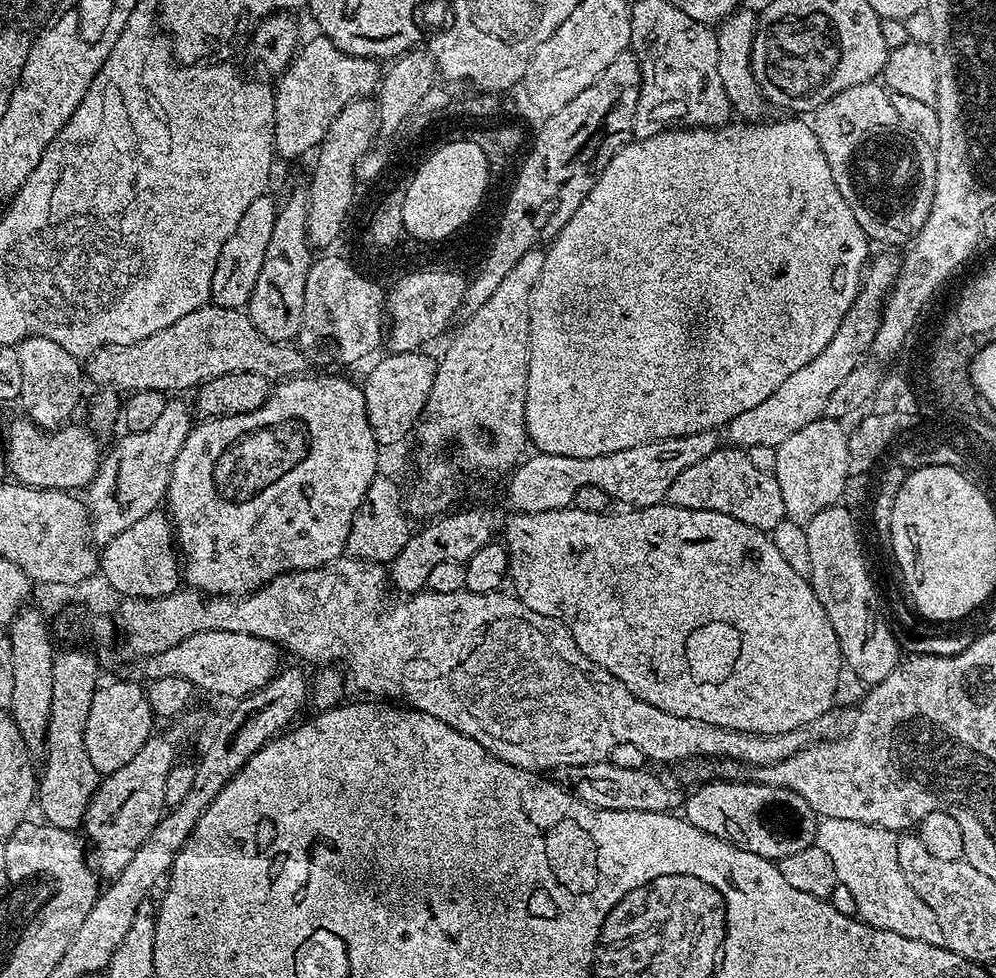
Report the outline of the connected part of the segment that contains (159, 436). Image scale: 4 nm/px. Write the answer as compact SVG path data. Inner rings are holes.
M180 398L169 399L166 410L162 410L158 422L145 432L128 432L112 448L112 453L103 457L95 479L86 490L86 503L90 513L90 531L97 545L109 544L122 530L130 530L134 522L142 522L146 514L157 511L165 503L168 494L168 483L172 477L172 467L194 427L193 413L180 401Z

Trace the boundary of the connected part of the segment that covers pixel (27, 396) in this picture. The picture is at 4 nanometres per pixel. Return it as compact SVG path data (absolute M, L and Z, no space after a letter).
M32 336L21 340L20 351L22 370L24 371L24 386L22 403L29 421L45 432L57 432L73 423L76 407L84 396L84 380L86 372L81 361L71 356L58 342L45 336Z

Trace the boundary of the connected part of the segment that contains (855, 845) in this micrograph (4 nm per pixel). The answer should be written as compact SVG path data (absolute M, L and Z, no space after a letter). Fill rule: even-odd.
M830 818L829 820L821 819L816 826L816 843L815 847L826 850L826 854L830 857L830 862L834 862L834 874L837 881L846 886L846 890L850 890L850 895L854 897L855 904L858 905L856 916L863 920L865 924L874 926L878 930L894 930L894 934L902 934L902 938L916 938L918 942L930 942L931 944L943 944L942 929L938 926L938 917L934 915L934 910L930 910L930 906L926 906L926 902L922 902L922 898L918 898L918 894L914 894L914 889L910 886L910 882L906 882L906 874L902 874L902 866L898 866L898 836L897 833L879 828L878 826L870 826L866 822L850 822L850 818Z

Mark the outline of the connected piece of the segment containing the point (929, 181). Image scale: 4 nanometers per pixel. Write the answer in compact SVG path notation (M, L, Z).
M869 82L859 84L858 86L850 86L850 90L842 90L842 94L830 98L830 102L826 102L823 106L816 109L814 113L814 131L818 142L822 146L822 152L826 154L826 160L830 162L830 172L834 174L834 182L838 186L838 190L842 194L842 198L846 198L850 210L854 214L854 218L858 218L858 226L862 226L862 230L868 236L869 241L876 243L877 240L878 243L884 244L880 246L892 246L888 244L905 243L904 245L907 245L909 242L915 240L917 234L922 230L922 226L930 214L930 206L934 202L936 154L933 145L922 142L922 138L918 138L918 134L914 134L914 130L909 130L902 123L902 118L898 118L898 110L894 110L892 96L883 83Z

